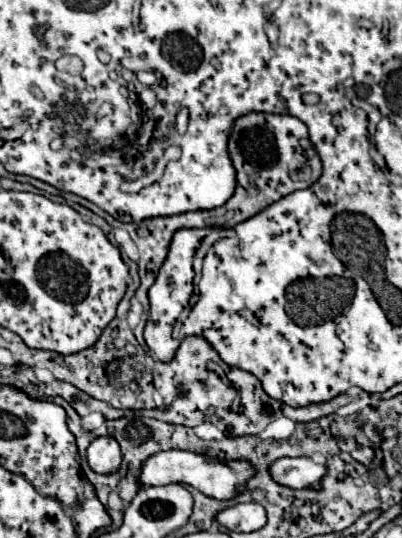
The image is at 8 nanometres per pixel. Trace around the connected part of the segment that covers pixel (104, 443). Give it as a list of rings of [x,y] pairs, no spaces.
[[[111,436],[95,438],[87,448],[87,462],[89,462],[91,470],[95,470],[99,474],[115,472],[121,464],[121,452],[119,452],[117,440]]]

